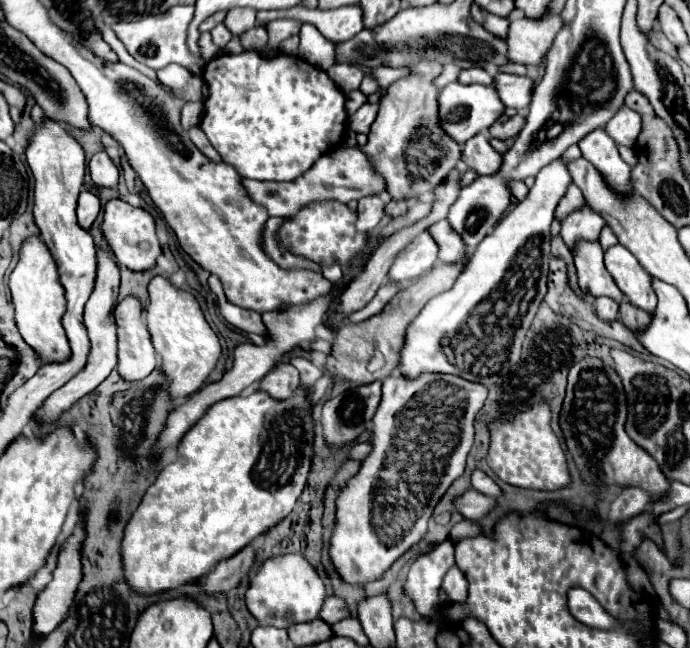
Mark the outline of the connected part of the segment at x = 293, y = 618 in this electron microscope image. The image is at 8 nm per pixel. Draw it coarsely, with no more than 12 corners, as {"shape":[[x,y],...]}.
{"shape":[[302,554],[268,558],[246,606],[264,626],[316,620],[326,586]]}

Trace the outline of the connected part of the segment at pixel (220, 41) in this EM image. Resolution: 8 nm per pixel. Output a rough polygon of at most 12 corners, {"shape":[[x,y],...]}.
{"shape":[[224,23],[218,24],[210,33],[214,44],[223,50],[232,39]]}

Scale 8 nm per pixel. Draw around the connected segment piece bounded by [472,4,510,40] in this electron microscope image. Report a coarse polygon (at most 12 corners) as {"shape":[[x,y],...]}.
{"shape":[[472,4],[472,18],[490,34],[506,40],[510,22]]}

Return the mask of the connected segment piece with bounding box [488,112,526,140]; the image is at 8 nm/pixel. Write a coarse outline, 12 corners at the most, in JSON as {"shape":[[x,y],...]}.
{"shape":[[524,114],[500,118],[488,128],[490,138],[506,140],[524,126]]}

